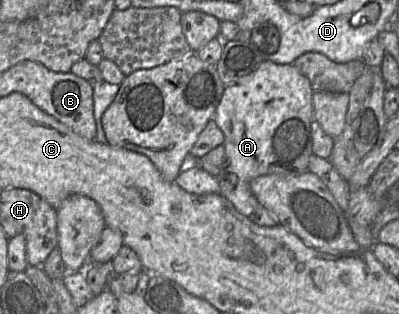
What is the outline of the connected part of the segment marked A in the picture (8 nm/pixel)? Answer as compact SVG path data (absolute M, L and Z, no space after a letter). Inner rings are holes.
M263 60L249 75L238 82L227 85L212 119L224 134L225 161L216 178L223 195L242 215L257 225L273 227L278 225L276 218L255 198L250 182L261 175L299 174L308 171L312 151L311 123L313 122L312 95L307 77L293 64L281 65Z

